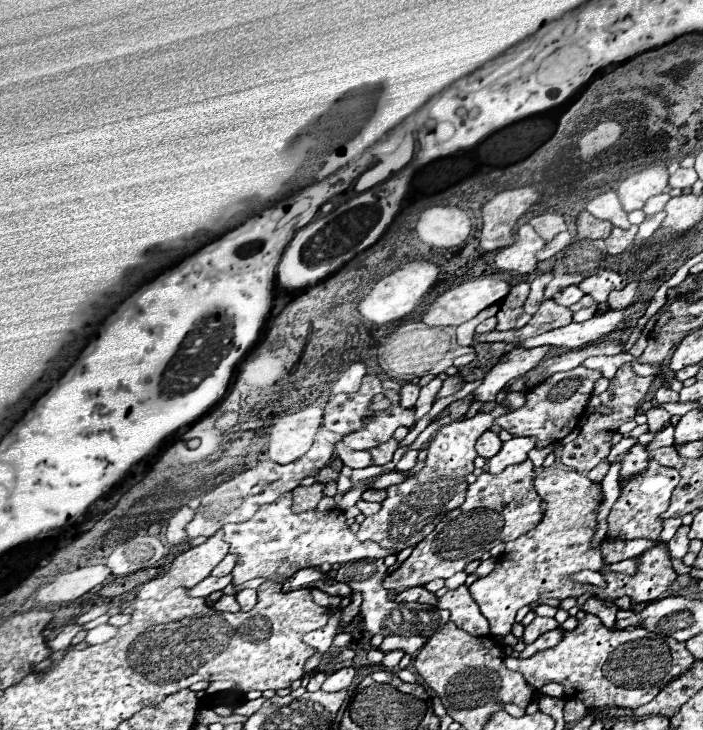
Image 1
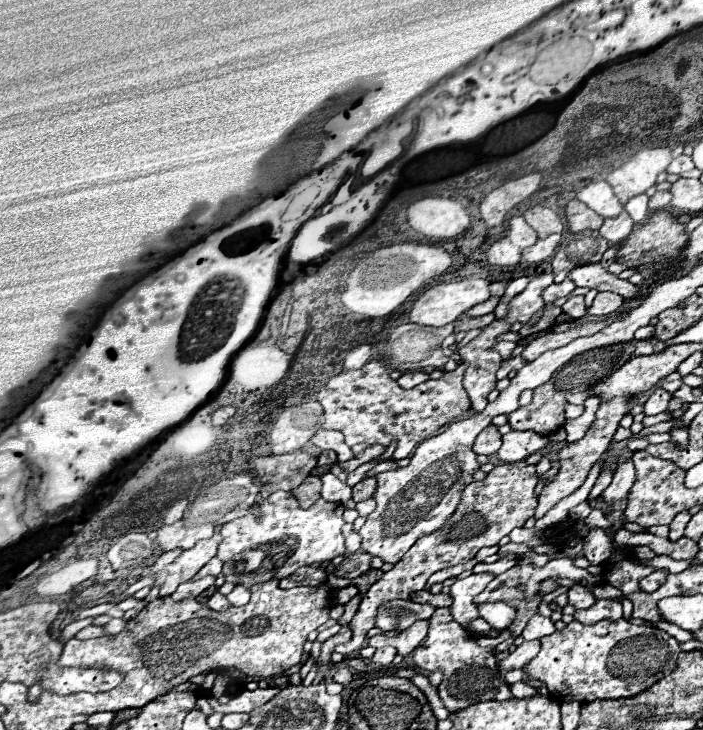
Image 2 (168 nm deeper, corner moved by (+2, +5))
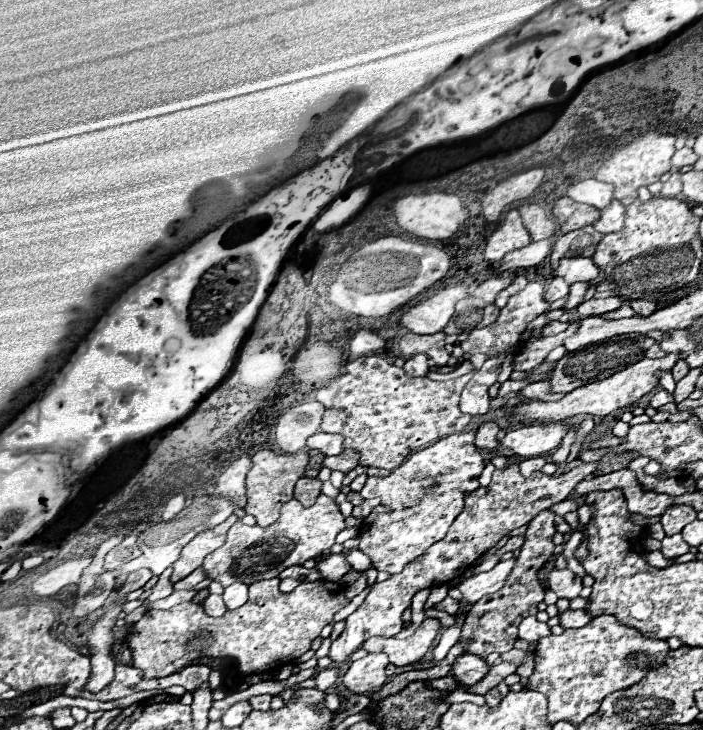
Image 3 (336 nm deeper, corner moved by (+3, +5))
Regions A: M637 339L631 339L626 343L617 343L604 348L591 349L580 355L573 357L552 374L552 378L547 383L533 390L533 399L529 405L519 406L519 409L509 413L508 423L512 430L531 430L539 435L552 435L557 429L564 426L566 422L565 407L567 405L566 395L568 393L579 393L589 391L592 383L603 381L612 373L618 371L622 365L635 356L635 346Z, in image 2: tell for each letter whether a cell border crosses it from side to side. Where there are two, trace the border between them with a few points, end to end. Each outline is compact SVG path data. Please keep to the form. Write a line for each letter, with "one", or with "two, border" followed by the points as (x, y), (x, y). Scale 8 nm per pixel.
A: one

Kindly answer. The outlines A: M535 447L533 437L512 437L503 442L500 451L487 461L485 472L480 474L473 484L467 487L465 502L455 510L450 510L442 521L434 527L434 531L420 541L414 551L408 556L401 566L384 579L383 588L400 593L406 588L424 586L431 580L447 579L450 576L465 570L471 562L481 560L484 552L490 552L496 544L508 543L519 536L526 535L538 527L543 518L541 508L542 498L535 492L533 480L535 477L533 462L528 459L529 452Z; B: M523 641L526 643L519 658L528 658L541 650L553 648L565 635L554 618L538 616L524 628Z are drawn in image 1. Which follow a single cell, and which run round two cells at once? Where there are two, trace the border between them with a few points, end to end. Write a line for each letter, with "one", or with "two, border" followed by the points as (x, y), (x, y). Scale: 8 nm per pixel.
A: two, border (527, 459), (516, 464), (510, 464), (497, 473), (484, 472)
B: two, border (558, 626), (544, 631), (530, 643), (526, 644)

